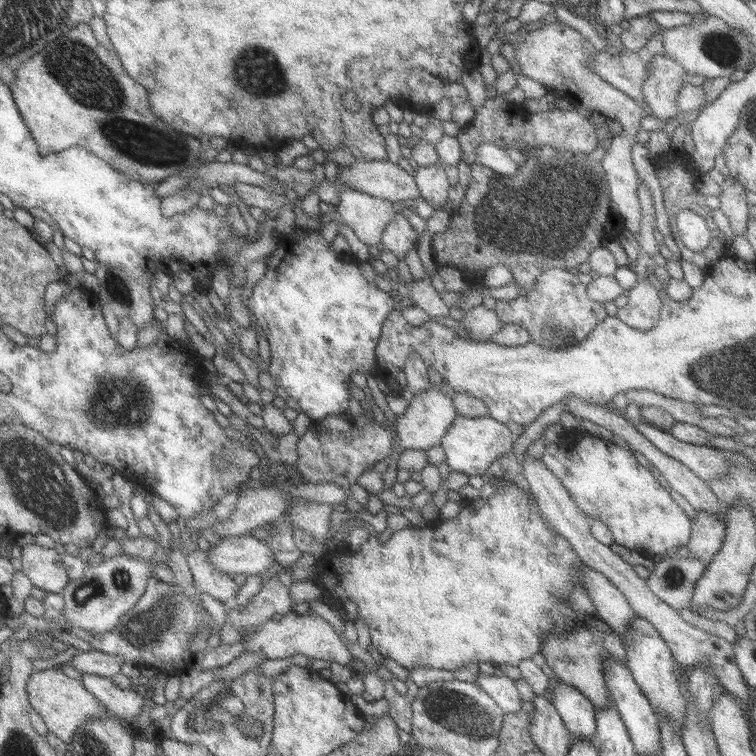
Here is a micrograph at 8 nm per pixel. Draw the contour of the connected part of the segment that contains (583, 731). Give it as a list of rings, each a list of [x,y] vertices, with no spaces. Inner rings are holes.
[[[557,682],[552,692],[552,705],[571,739],[590,740],[595,730],[594,708],[591,702],[579,690],[563,682]]]

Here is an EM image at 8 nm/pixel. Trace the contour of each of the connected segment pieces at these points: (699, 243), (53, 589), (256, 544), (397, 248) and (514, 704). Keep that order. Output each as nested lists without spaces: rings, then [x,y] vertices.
[[[692,210],[676,213],[675,226],[683,245],[697,253],[706,248],[712,235],[707,222]]]
[[[34,543],[22,550],[22,572],[33,586],[53,594],[66,590],[70,578],[63,563],[63,555],[54,548],[42,548]]]
[[[253,535],[225,538],[217,545],[211,546],[211,550],[209,550],[208,554],[210,555],[208,560],[210,560],[222,574],[228,577],[233,577],[233,575],[238,574],[258,576],[267,572],[269,568],[273,568],[275,564],[278,564],[274,558],[271,546],[268,546],[267,542],[262,542],[262,540],[253,537]]]
[[[400,212],[395,214],[395,218],[383,229],[380,243],[383,250],[389,250],[391,254],[401,259],[409,251],[414,250],[416,246],[415,237],[415,231]]]
[[[477,674],[475,678],[476,685],[483,691],[493,702],[495,702],[503,713],[513,713],[520,710],[522,700],[517,695],[517,689],[513,680],[509,677]]]

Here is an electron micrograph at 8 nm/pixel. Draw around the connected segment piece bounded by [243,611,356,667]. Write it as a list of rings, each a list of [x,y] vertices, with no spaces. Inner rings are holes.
[[[289,611],[282,617],[273,618],[265,624],[259,625],[257,633],[255,635],[247,634],[243,642],[246,642],[246,652],[265,655],[265,660],[289,659],[290,656],[300,654],[308,656],[310,659],[335,661],[342,665],[356,667],[356,659],[351,656],[349,648],[339,640],[339,634],[335,632],[335,628],[323,619],[321,614],[299,615],[294,611]]]

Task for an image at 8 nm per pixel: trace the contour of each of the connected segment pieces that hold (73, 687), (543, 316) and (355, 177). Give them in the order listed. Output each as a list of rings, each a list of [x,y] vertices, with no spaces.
[[[59,667],[35,671],[27,683],[27,692],[29,692],[32,708],[44,718],[49,732],[52,732],[65,744],[72,744],[75,734],[78,734],[79,728],[85,722],[103,718],[108,714],[106,707],[83,684],[81,678],[69,678]]]
[[[549,268],[535,277],[525,295],[507,302],[495,302],[495,315],[502,324],[515,324],[527,329],[529,340],[543,347],[573,346],[587,337],[587,333],[606,316],[601,303],[592,302],[585,294],[575,272]]]
[[[387,160],[369,163],[355,161],[349,168],[341,170],[335,185],[339,188],[349,185],[375,198],[387,199],[387,202],[401,203],[407,198],[419,196],[413,177],[404,172],[398,164]]]

